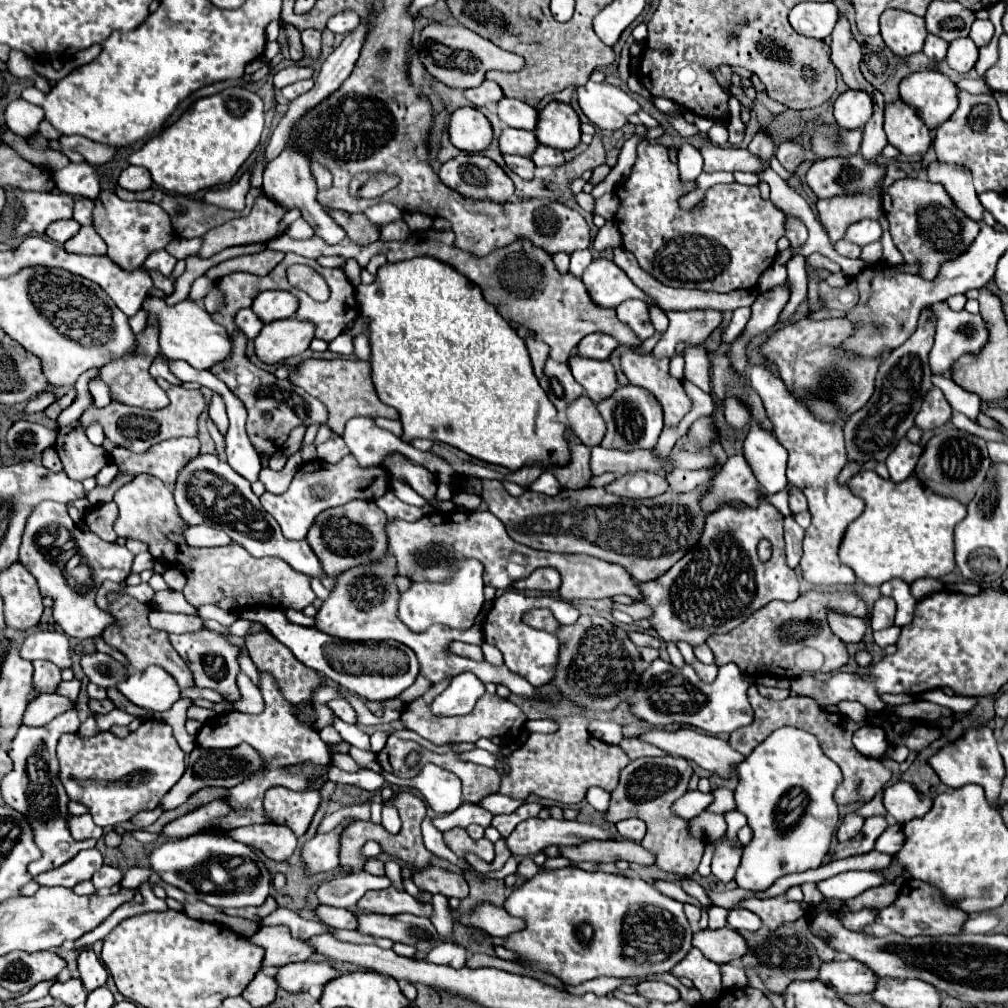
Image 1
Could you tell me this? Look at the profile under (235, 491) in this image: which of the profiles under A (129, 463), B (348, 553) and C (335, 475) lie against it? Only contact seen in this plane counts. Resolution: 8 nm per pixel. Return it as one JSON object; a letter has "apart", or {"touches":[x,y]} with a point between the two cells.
{"A":{"touches":[183,467]},"B":{"touches":[315,555]},"C":{"touches":[277,523]}}

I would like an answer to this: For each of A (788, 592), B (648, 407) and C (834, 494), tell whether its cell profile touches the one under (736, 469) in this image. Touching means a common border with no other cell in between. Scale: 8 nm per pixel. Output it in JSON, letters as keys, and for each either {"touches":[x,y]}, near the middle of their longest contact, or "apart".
{"A":{"touches":[752,507]},"B":"apart","C":"apart"}

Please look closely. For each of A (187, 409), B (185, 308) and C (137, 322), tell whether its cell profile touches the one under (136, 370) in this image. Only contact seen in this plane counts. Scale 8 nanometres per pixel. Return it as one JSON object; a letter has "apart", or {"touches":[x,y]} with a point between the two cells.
{"A":{"touches":[144,408]},"B":{"touches":[158,333]},"C":{"touches":[143,329]}}

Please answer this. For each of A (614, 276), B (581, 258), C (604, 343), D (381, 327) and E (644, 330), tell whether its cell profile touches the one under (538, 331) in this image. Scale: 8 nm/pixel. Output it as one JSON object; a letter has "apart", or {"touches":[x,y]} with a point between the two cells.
{"A":{"touches":[592,298]},"B":{"touches":[574,274]},"C":{"touches":[598,332]},"D":{"touches":[464,277]},"E":{"touches":[627,325]}}

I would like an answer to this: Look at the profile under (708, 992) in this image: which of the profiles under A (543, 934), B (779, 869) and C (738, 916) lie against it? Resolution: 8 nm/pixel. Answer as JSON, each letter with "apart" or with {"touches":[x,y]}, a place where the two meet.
{"A":{"touches":[681,959]},"B":"apart","C":"apart"}

